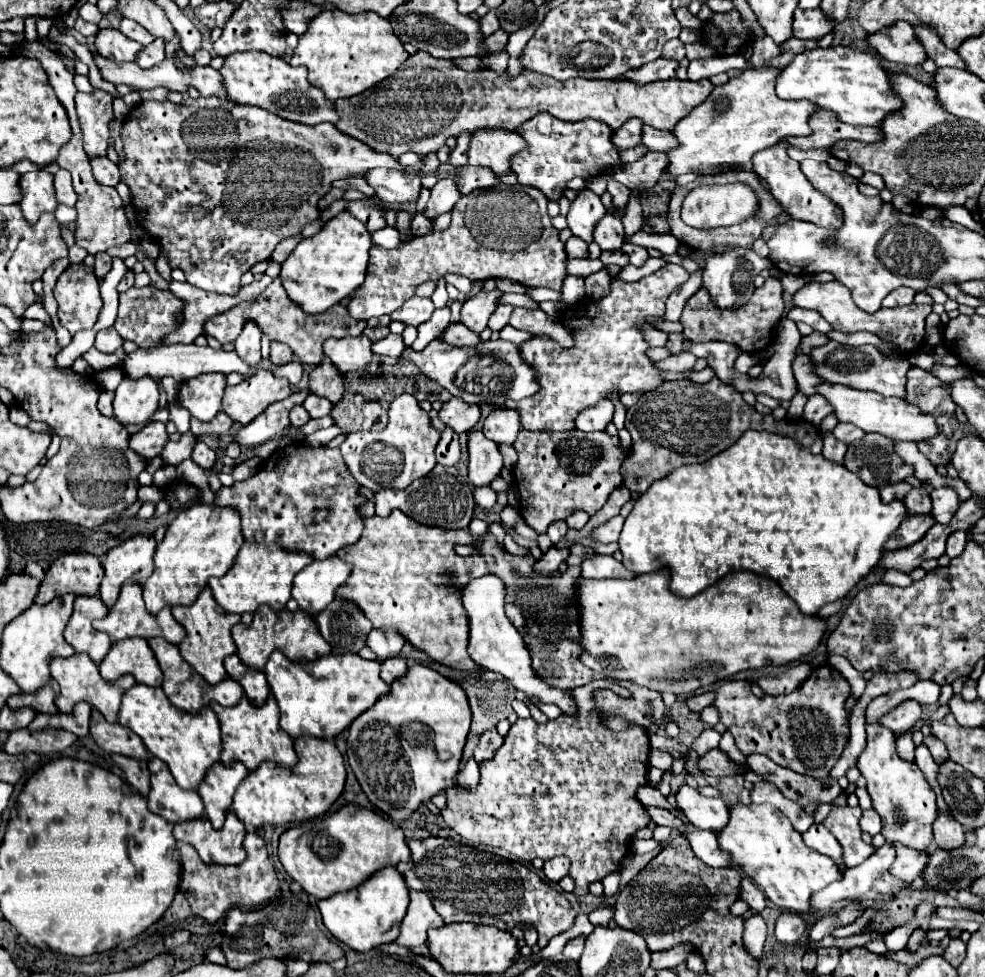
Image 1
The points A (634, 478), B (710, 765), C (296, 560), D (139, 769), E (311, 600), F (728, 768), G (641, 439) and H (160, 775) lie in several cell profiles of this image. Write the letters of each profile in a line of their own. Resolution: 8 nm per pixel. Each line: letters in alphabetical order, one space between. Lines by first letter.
A G
B F
C
D
E
H

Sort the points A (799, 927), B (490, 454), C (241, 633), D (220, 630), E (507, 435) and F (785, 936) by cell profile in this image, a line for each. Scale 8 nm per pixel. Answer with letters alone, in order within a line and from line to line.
A F
B
C
D
E

